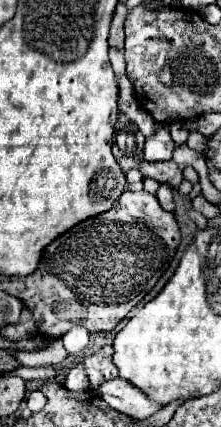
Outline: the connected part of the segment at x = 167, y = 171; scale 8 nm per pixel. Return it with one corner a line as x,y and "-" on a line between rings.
173,160
165,162
165,164
145,164
143,162
139,170
141,170
143,176
153,178
159,184
167,184
171,188
179,188
179,184
183,182
183,172
181,172
181,168

